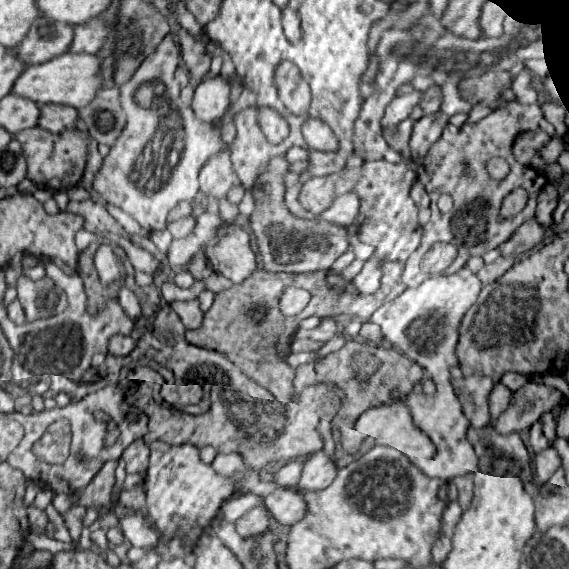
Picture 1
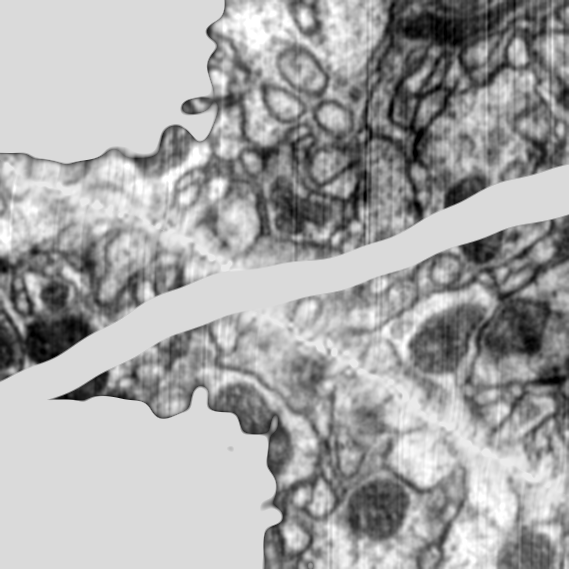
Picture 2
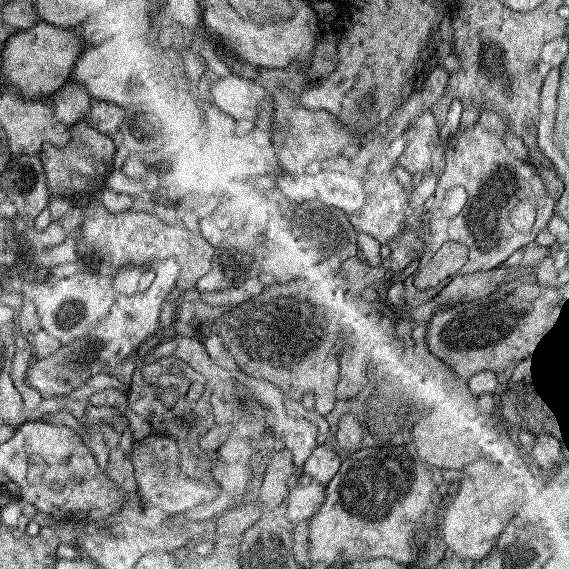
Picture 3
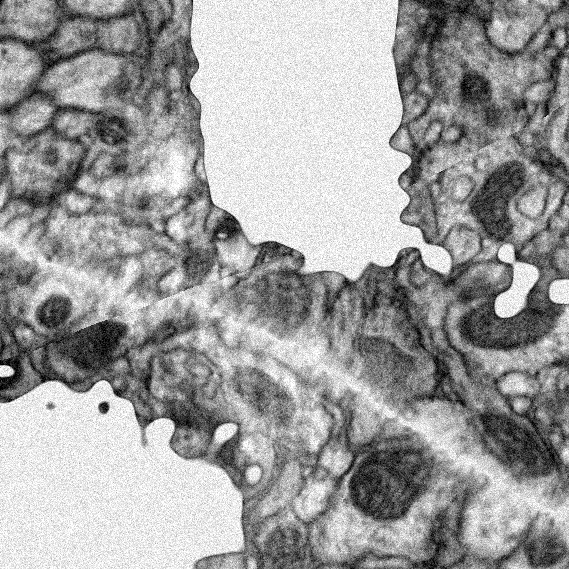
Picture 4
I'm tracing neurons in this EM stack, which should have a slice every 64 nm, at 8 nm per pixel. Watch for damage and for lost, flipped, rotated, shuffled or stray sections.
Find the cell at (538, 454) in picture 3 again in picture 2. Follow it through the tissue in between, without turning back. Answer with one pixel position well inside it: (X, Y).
(546, 465)

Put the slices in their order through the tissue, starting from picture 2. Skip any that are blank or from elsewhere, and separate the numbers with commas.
2, 1, 4, 3

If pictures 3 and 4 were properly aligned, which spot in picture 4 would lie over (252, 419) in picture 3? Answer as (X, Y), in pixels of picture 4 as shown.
(268, 409)

